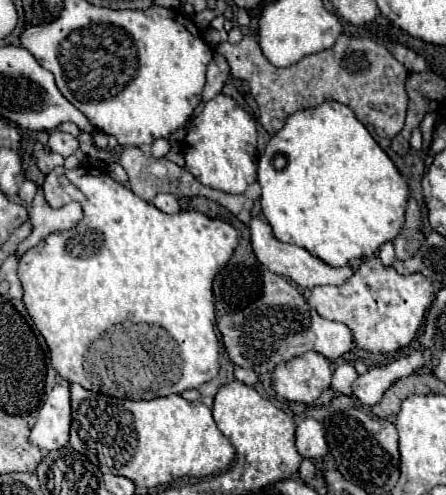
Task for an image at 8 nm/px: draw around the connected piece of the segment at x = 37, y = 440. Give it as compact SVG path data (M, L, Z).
M57 385L41 407L37 423L31 429L29 441L41 451L55 451L69 443L71 427L71 407L69 407L69 387Z

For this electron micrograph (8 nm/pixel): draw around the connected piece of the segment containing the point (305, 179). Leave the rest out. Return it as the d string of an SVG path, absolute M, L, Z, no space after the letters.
M323 101L317 107L309 107L309 109L301 109L293 115L287 117L285 125L281 131L277 131L271 141L267 143L263 155L259 157L259 167L257 167L257 181L261 185L261 209L265 219L269 221L269 225L273 227L273 233L279 241L289 243L289 245L297 245L307 249L311 255L319 257L321 261L325 261L331 267L343 267L353 259L363 259L365 255L373 255L385 241L393 241L397 231L403 225L403 215L405 215L405 203L409 197L409 187L403 181L403 177L399 175L399 171L395 169L393 161L387 157L385 151L381 151L381 147L375 143L375 139L371 137L371 133L365 129L365 125L355 117L355 113L339 103L339 101Z

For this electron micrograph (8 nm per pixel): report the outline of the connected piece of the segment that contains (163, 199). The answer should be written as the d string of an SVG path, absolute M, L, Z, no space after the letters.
M161 193L153 199L153 205L157 209L161 209L163 213L179 213L179 203L177 199L173 199L173 195L167 195L167 193Z

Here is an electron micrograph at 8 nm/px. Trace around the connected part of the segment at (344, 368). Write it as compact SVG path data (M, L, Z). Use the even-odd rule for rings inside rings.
M341 363L335 371L333 371L333 381L331 385L341 391L343 395L351 395L351 383L357 379L357 371L353 369L353 365L349 363Z

